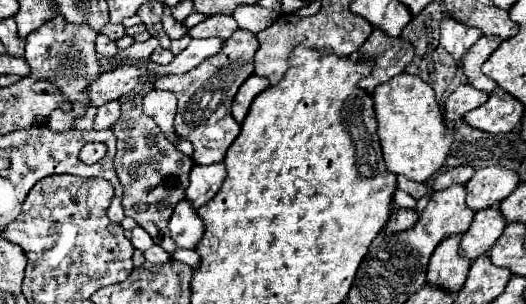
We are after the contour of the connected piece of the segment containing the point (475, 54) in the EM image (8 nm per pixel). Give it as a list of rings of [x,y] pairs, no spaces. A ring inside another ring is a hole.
[[[482,36],[462,58],[462,68],[468,78],[468,84],[474,86],[476,90],[492,94],[496,90],[496,82],[490,80],[488,76],[482,74],[482,64],[490,58],[490,54],[502,44],[498,36]]]

